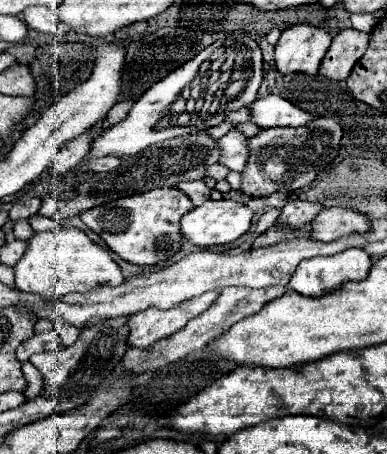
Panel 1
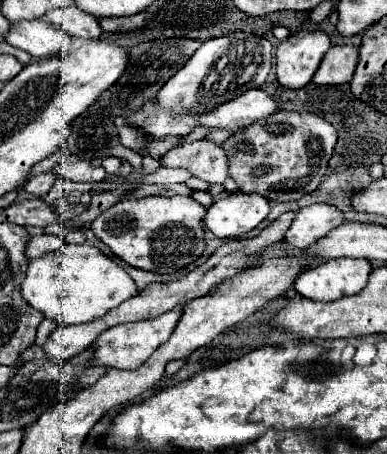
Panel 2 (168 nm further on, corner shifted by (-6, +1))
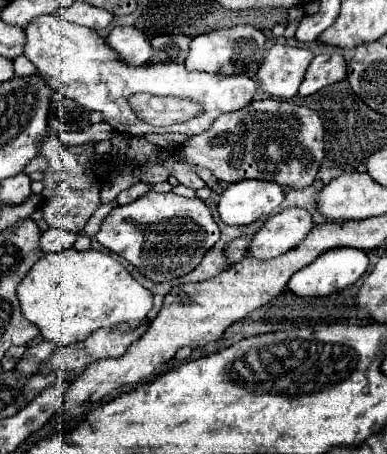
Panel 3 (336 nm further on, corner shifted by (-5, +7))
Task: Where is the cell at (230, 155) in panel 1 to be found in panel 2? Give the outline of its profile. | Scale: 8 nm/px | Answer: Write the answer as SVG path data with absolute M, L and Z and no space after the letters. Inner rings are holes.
M198 139L162 155L162 165L186 167L190 173L208 183L224 183L224 179L228 177L230 161L220 143Z

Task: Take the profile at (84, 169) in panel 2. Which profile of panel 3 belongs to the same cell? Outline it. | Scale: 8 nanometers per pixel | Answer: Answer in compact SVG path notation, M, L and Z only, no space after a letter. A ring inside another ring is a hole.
M33 157L27 165L25 165L25 169L23 169L23 173L27 173L27 175L31 175L31 173L35 173L35 171L45 171L45 169L49 169L49 163L43 159L43 157Z

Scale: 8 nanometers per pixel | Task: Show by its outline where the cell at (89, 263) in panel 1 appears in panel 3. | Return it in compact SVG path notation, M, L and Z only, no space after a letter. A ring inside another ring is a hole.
M75 251L47 253L41 257L17 287L23 317L39 329L45 341L71 345L85 341L97 329L117 329L125 323L129 331L147 319L153 307L153 295L131 277L131 273L109 253Z

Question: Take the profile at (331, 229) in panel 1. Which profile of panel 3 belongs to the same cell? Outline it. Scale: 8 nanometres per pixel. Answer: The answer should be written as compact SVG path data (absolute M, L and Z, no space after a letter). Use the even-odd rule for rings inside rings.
M289 207L273 217L269 217L261 229L251 237L247 247L247 257L253 259L273 259L303 241L303 237L313 229L311 215L305 209Z

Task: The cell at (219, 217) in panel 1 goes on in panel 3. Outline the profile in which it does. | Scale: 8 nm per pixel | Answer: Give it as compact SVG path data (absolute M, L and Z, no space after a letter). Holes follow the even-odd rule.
M245 179L229 185L221 193L217 209L227 225L249 225L257 219L267 219L283 199L285 191L279 183Z

